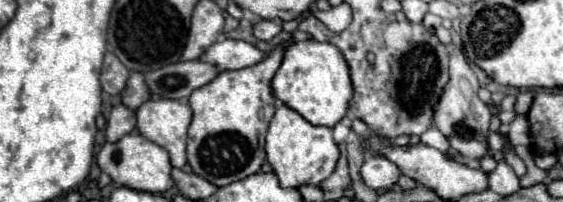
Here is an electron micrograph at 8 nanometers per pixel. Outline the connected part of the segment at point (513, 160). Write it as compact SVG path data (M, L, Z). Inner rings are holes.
M507 144L505 148L503 148L503 156L505 156L505 162L517 172L517 174L527 174L527 168L525 168L525 164L523 164L523 160L513 152L513 146L511 144Z

